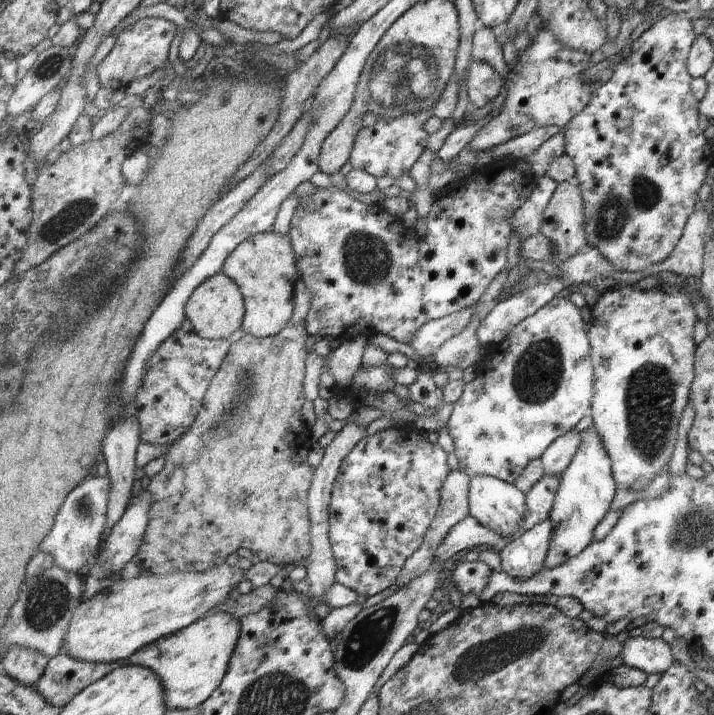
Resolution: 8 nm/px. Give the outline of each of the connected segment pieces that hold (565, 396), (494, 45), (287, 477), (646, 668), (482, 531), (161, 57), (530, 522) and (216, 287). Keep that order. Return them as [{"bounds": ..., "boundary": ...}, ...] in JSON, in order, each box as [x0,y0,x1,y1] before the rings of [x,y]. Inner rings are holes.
[{"bounds":[447,297,595,484],"boundary":[[[567,297],[552,298],[537,312],[517,325],[505,342],[486,347],[482,359],[475,365],[476,377],[465,385],[461,400],[447,422],[447,430],[459,457],[461,470],[467,476],[494,476],[509,484],[520,478],[524,468],[548,450],[556,439],[565,435],[585,414],[591,414],[591,384],[595,384],[595,370],[591,370],[588,334],[583,330],[579,310]]]},{"bounds":[472,26,510,80],"boundary":[[[487,26],[481,27],[472,41],[474,60],[492,64],[493,68],[496,68],[506,80],[510,74],[510,64],[505,60],[502,45],[499,44],[493,30]]]},{"bounds":[135,322,316,576],"boundary":[[[303,322],[303,324],[299,324],[299,326],[295,326],[295,324],[288,324],[288,327],[285,330],[281,330],[277,336],[270,337],[256,337],[252,334],[246,333],[243,338],[239,341],[232,343],[232,346],[229,349],[229,354],[225,359],[225,362],[222,364],[220,371],[217,372],[216,378],[212,380],[211,386],[209,387],[208,394],[204,400],[204,406],[201,407],[200,414],[197,415],[197,420],[195,420],[195,424],[186,431],[186,433],[181,436],[179,440],[176,440],[172,445],[167,448],[166,460],[163,469],[157,473],[152,479],[150,479],[150,483],[148,484],[147,489],[152,492],[154,495],[154,503],[151,506],[151,512],[149,512],[149,516],[151,520],[149,520],[149,526],[147,528],[147,533],[145,534],[144,543],[141,545],[139,554],[135,556],[135,562],[141,567],[147,570],[150,570],[153,574],[159,574],[159,576],[167,576],[167,574],[175,574],[175,572],[195,572],[195,574],[203,574],[203,572],[207,572],[207,570],[211,570],[211,568],[215,568],[216,566],[223,566],[225,564],[225,560],[227,560],[227,556],[231,556],[231,554],[235,554],[239,548],[248,548],[252,553],[259,555],[259,560],[267,562],[272,562],[273,564],[277,564],[277,566],[283,566],[284,564],[291,564],[293,562],[302,561],[311,554],[311,550],[313,550],[312,546],[312,536],[311,536],[311,527],[312,520],[311,514],[309,512],[309,491],[311,490],[313,479],[316,474],[316,469],[309,464],[308,456],[312,449],[312,443],[310,442],[311,436],[309,434],[309,426],[303,420],[303,416],[301,416],[301,408],[303,408],[303,404],[307,400],[305,391],[304,391],[304,382],[306,377],[306,364],[308,357],[308,348],[307,348],[307,323]]]},{"bounds":[618,637,674,674],"boundary":[[[660,637],[627,638],[618,657],[621,658],[621,665],[641,670],[645,674],[661,674],[674,662],[671,648]]]},{"bounds":[434,515,511,562],"boundary":[[[469,515],[449,530],[443,544],[435,552],[434,562],[437,560],[444,562],[463,550],[471,550],[471,548],[479,548],[479,546],[492,546],[494,549],[500,549],[510,541],[511,539],[503,538],[501,534],[495,534],[491,528],[483,526],[477,518]]]},{"bounds":[98,17,179,90],"boundary":[[[163,17],[141,18],[127,25],[117,37],[113,50],[98,66],[99,82],[107,90],[126,89],[133,82],[141,82],[151,74],[166,68],[169,63],[169,46],[175,38],[179,27]]]},{"bounds":[516,474,561,537],"boundary":[[[545,474],[537,480],[533,490],[526,494],[527,510],[525,510],[525,520],[521,522],[521,528],[516,534],[517,537],[527,532],[530,528],[537,526],[541,520],[548,518],[553,497],[557,492],[557,488],[559,488],[559,478],[561,478],[561,474],[559,476],[547,476]]]},{"bounds":[185,271,245,341],"boundary":[[[223,271],[200,284],[193,291],[185,308],[186,318],[193,323],[196,333],[210,341],[228,339],[233,332],[241,329],[245,312],[245,300],[241,289],[227,274],[223,274]]]}]

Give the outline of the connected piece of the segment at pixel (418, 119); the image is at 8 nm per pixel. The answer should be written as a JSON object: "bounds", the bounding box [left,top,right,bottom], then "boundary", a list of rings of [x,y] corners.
{"bounds":[349,110,433,180],"boundary":[[[425,110],[419,114],[405,114],[391,120],[378,117],[367,120],[355,138],[349,158],[350,164],[353,168],[368,172],[377,178],[391,177],[396,180],[403,175],[409,176],[413,164],[428,148],[427,138],[430,134],[425,130],[425,124],[433,117],[431,110]]]}

